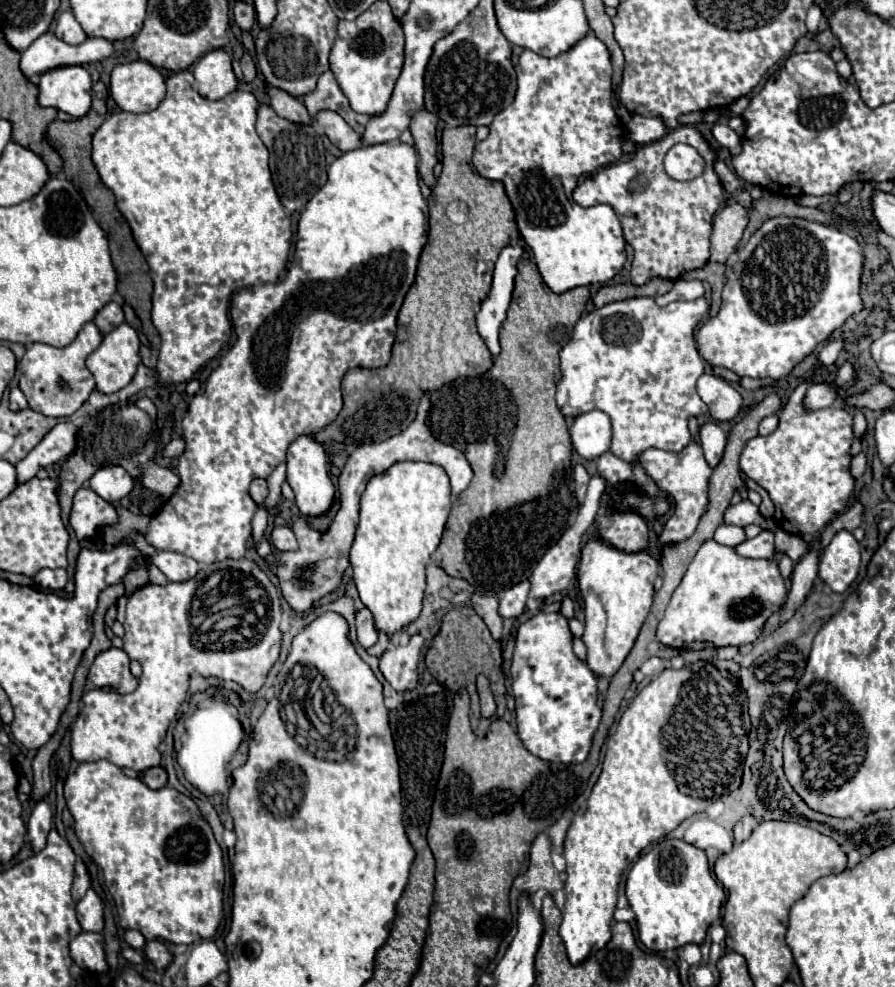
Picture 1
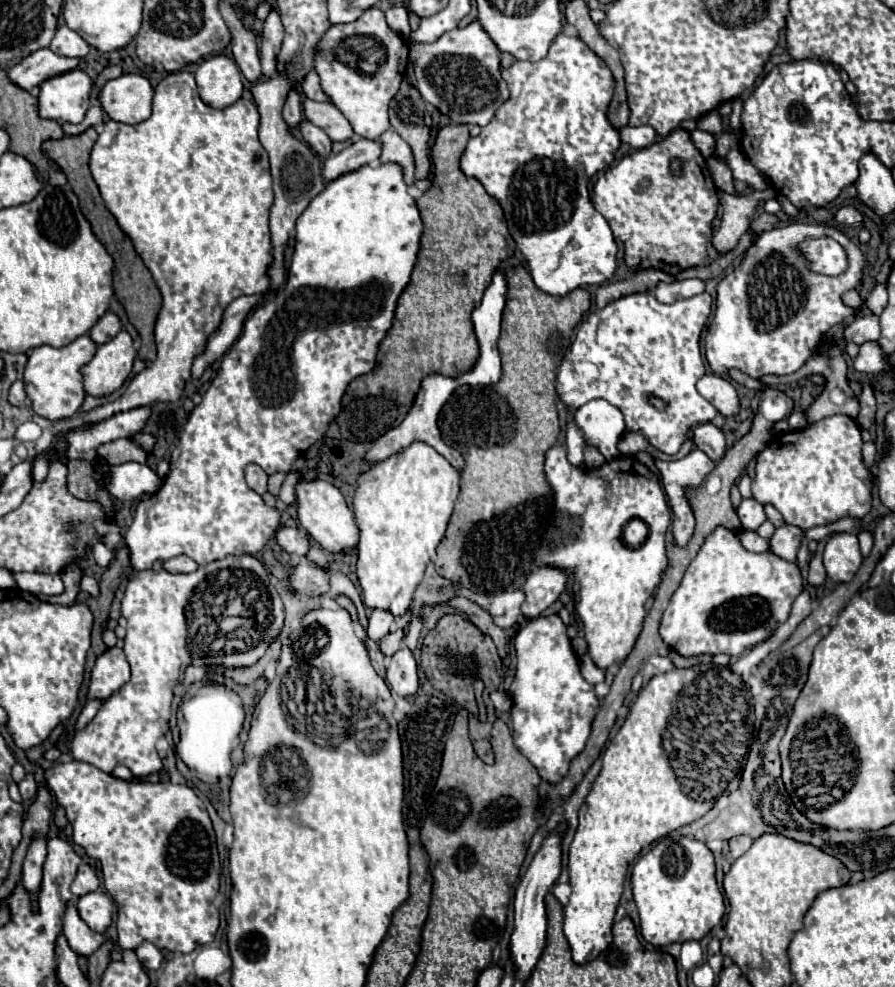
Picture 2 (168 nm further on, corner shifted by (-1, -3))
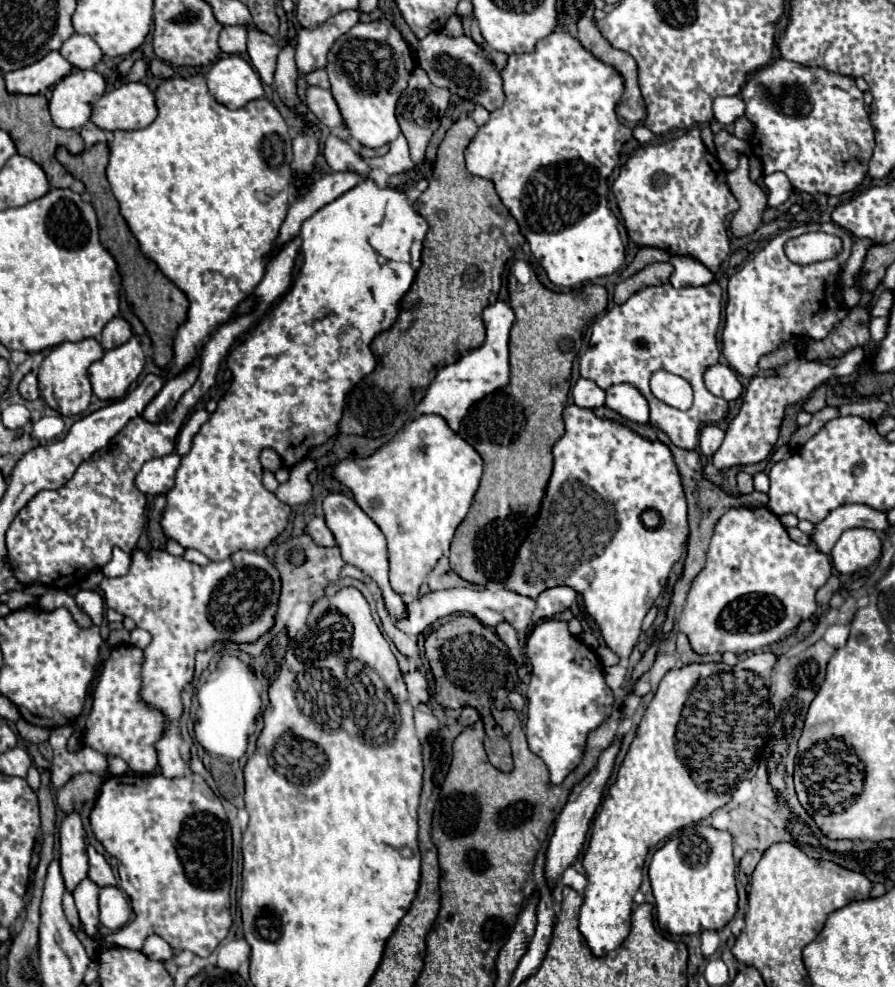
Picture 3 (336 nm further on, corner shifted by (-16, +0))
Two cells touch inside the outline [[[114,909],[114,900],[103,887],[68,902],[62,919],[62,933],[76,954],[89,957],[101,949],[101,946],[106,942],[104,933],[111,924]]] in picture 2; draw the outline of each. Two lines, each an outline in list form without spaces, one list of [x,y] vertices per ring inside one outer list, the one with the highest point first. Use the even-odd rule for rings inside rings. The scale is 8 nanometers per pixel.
[[[103,887],[84,894],[76,899],[77,911],[87,926],[98,934],[104,934],[109,928],[114,914],[115,903]]]
[[[75,899],[68,902],[62,919],[62,933],[67,938],[69,946],[76,954],[89,957],[100,950],[106,942],[104,934],[91,930],[81,919]]]

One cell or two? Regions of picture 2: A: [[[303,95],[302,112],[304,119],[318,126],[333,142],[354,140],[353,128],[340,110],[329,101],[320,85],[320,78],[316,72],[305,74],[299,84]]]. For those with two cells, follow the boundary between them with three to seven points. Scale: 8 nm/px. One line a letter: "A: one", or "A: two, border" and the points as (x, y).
A: two, border (303, 97), (309, 97), (317, 101), (328, 101)

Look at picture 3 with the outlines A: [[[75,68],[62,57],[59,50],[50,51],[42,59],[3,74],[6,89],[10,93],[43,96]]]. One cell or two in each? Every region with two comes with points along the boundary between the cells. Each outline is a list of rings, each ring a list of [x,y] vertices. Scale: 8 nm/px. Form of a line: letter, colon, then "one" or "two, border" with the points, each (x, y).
A: one

